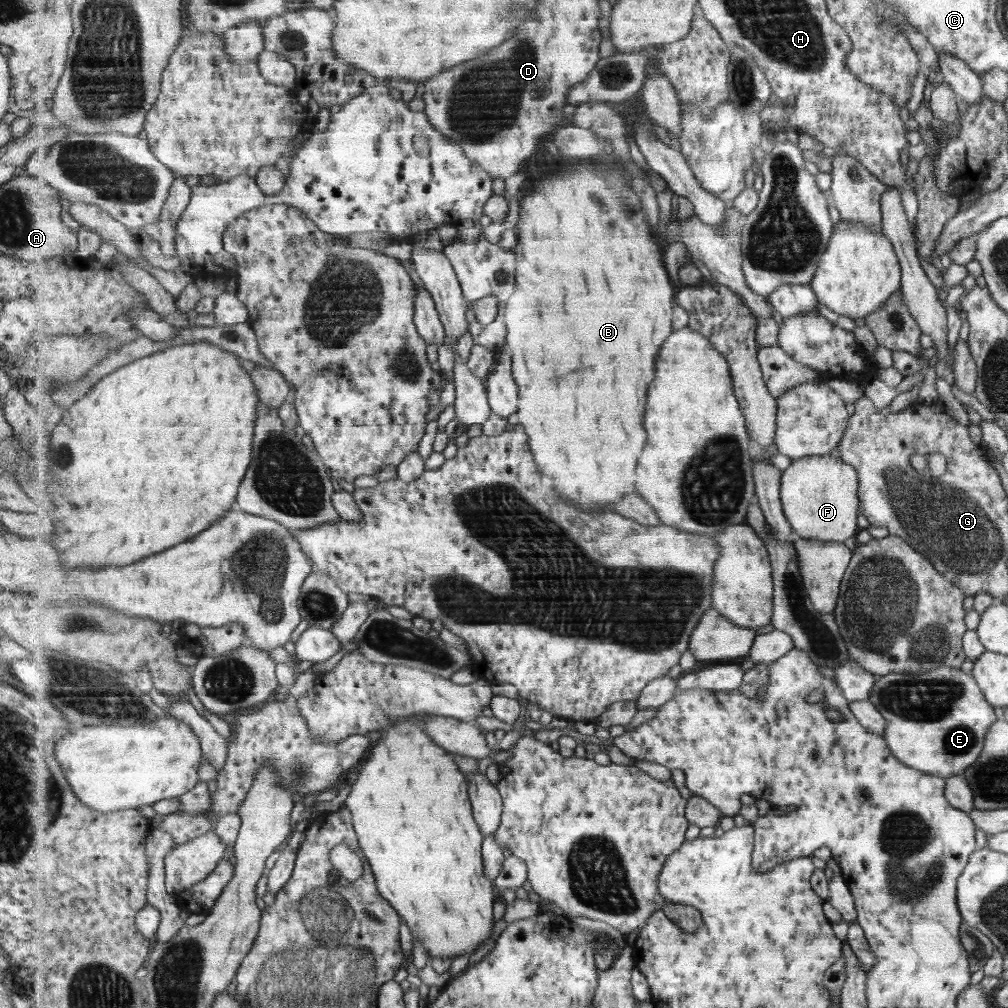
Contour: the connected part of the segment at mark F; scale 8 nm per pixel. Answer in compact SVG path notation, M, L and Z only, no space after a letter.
M827 454L792 461L782 473L780 497L796 537L845 543L849 538L857 536L861 531L858 525L862 501L859 485L858 470L841 456L836 458Z

